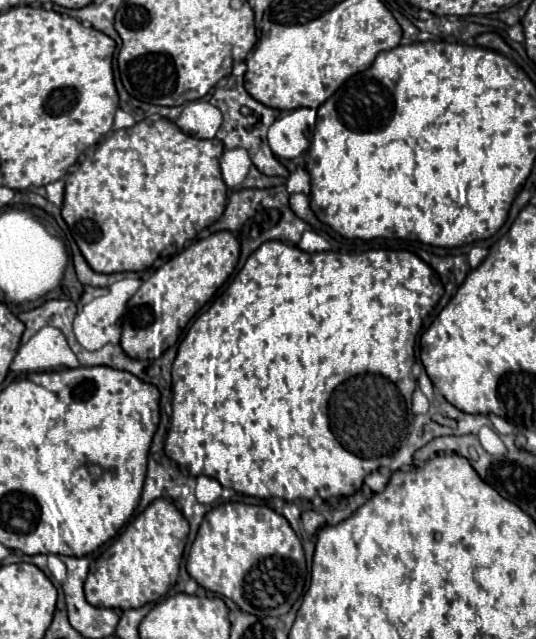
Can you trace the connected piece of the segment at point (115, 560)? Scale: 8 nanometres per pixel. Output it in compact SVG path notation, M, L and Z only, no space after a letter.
M160 498L160 502L152 502L152 506L148 506L148 510L138 514L134 522L126 526L126 530L104 550L104 554L90 568L88 578L84 582L86 600L96 608L120 608L120 610L142 608L148 602L158 602L178 580L186 540L188 540L188 522L182 516L182 512L172 502L164 502L164 498Z

